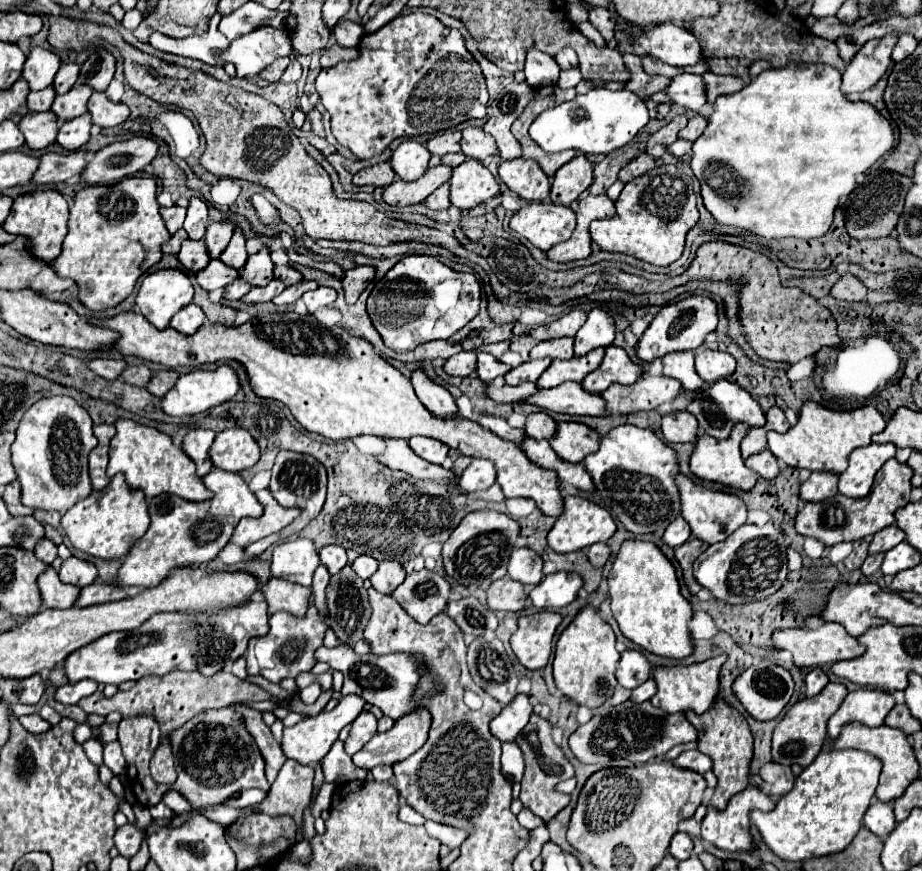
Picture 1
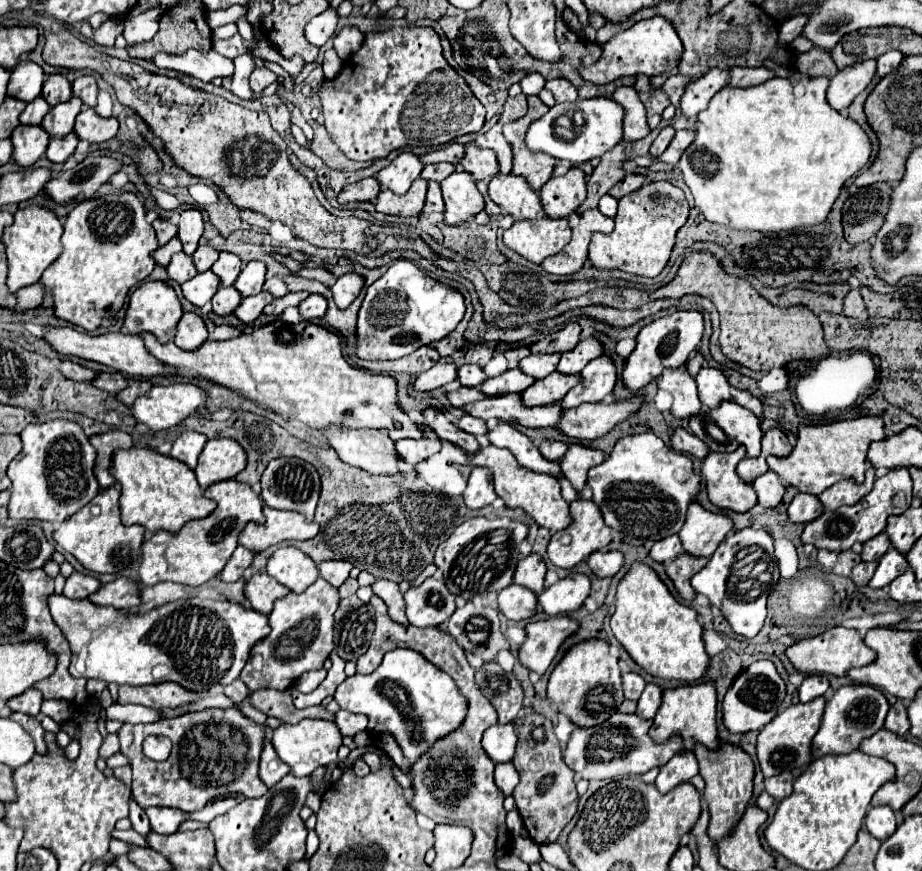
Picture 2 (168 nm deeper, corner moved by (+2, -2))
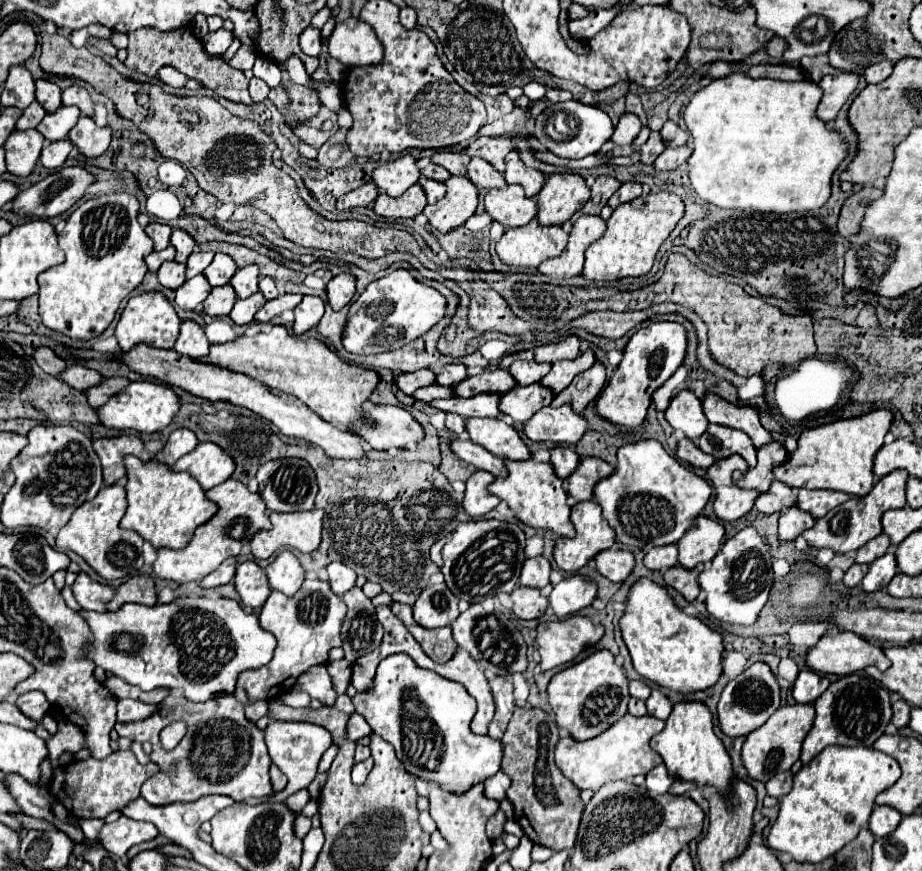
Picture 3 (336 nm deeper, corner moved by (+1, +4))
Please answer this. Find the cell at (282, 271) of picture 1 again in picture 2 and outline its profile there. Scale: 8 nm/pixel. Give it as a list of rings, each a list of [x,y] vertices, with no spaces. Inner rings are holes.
[[[269,276],[265,280],[265,284],[263,284],[263,290],[269,292],[269,294],[273,294],[273,298],[281,298],[281,296],[287,294],[287,286],[285,286],[285,282],[283,282],[281,276]]]

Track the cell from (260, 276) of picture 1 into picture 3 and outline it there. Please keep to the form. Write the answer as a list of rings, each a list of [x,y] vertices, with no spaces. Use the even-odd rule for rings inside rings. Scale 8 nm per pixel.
[[[256,264],[238,268],[236,274],[232,276],[232,288],[236,290],[238,298],[248,298],[252,294],[258,292],[258,278],[260,278],[260,270]]]

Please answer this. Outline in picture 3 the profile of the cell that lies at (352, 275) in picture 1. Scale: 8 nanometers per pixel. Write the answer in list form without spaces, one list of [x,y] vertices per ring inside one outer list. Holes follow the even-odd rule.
[[[342,272],[338,276],[334,276],[328,286],[326,286],[326,292],[328,292],[328,302],[334,310],[340,310],[344,308],[354,292],[356,292],[356,278],[350,274],[350,272]]]

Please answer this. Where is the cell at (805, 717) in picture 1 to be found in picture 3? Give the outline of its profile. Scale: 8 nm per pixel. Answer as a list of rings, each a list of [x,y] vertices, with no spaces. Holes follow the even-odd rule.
[[[792,704],[778,708],[764,726],[748,734],[744,746],[742,746],[742,760],[748,768],[748,774],[756,780],[768,782],[774,774],[790,770],[792,764],[800,758],[800,748],[806,738],[806,734],[812,728],[812,722],[816,718],[816,710],[812,704]]]

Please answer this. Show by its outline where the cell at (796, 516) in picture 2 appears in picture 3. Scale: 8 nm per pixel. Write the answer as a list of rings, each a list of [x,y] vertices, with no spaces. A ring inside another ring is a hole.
[[[792,504],[790,508],[786,508],[780,516],[780,540],[794,540],[796,536],[800,536],[804,530],[812,528],[816,522],[816,518],[804,510],[798,508],[798,504]]]

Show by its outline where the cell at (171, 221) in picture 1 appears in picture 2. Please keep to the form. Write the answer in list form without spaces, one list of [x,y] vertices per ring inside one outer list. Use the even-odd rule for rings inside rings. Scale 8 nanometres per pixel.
[[[157,218],[153,222],[153,228],[155,228],[155,234],[157,234],[159,246],[165,246],[177,234],[177,226],[171,224],[171,222],[167,222],[167,220],[161,220],[161,218]]]

